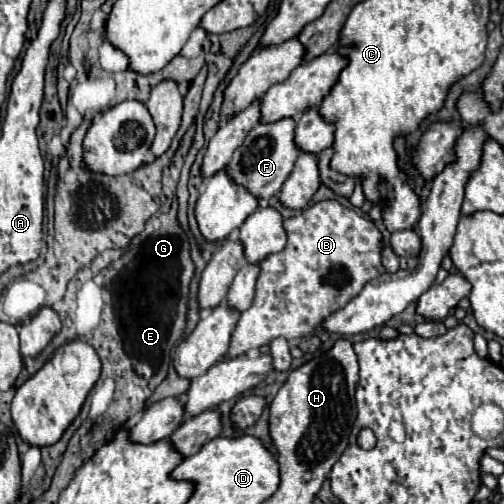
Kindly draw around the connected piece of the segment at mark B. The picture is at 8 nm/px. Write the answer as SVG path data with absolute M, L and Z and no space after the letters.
M322 200L312 204L302 214L284 220L284 228L288 232L288 244L284 250L268 254L260 262L262 274L258 278L254 302L240 314L226 358L246 354L250 348L260 348L280 336L286 340L312 336L324 318L344 308L354 296L358 296L366 282L386 272L382 266L382 232L374 226L372 220L366 220L366 216L362 216L358 210L348 208L338 200Z

